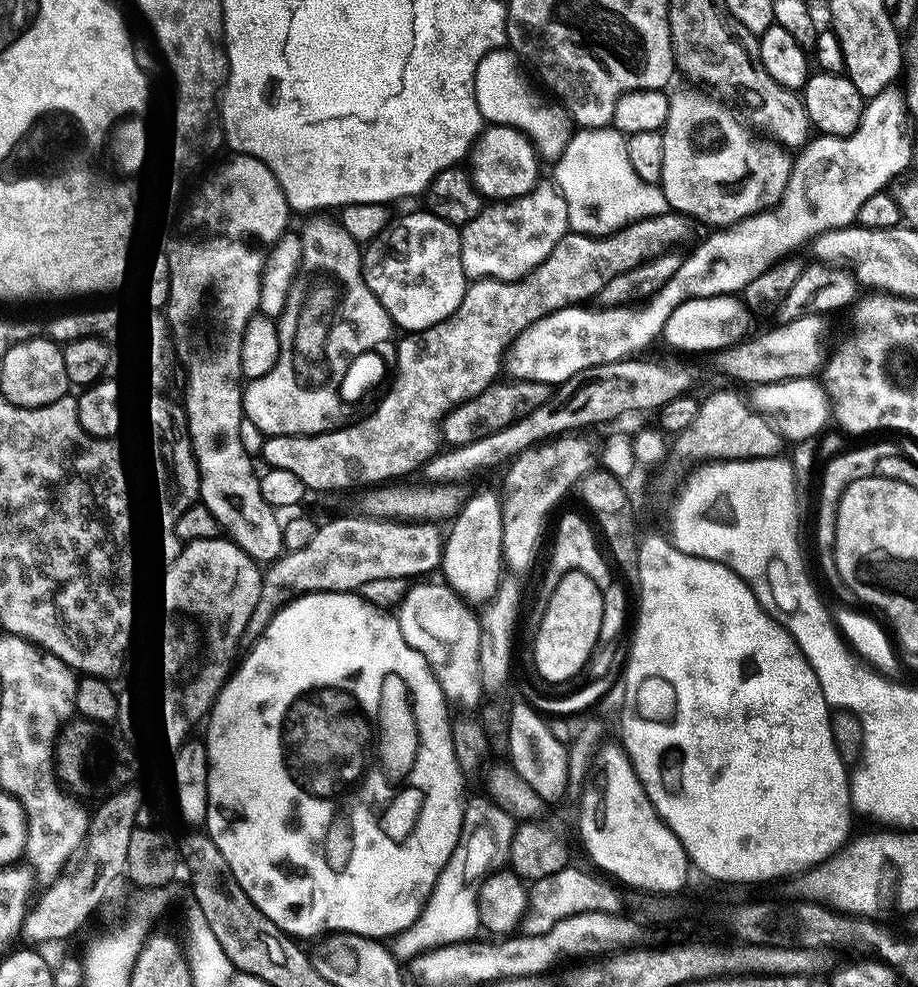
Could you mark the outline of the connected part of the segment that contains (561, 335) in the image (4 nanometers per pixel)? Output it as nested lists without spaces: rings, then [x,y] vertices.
[[[676,278],[670,279],[655,295],[641,306],[621,306],[619,308],[597,308],[588,310],[586,306],[568,305],[562,310],[554,311],[551,315],[556,318],[556,360],[552,360],[552,386],[563,385],[574,374],[594,365],[612,364],[614,361],[627,359],[648,345],[655,337],[658,338],[664,330],[670,314],[682,302],[694,297],[712,297],[711,292],[688,292],[684,284],[676,284]]]

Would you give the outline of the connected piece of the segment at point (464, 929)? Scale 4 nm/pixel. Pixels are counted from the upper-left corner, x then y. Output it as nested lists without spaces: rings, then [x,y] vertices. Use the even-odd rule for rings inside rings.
[[[448,866],[446,872],[442,874],[438,888],[430,900],[430,906],[426,908],[420,922],[403,928],[391,939],[390,951],[399,961],[409,961],[417,955],[439,946],[467,941],[472,938],[470,936],[477,929],[479,930],[478,903],[473,889],[464,886],[462,889],[456,890],[452,886],[458,886],[456,872],[450,874],[450,866]]]

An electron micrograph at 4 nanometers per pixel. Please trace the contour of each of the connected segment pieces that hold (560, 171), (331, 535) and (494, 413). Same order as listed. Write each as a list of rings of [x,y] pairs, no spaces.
[[[615,127],[580,128],[568,143],[564,155],[555,161],[554,168],[554,183],[564,195],[568,226],[573,232],[581,232],[584,236],[610,236],[638,220],[651,220],[652,217],[665,215],[669,211],[661,185],[644,180],[630,164],[625,133],[616,131]]]
[[[344,516],[329,524],[321,523],[314,539],[307,546],[302,546],[302,550],[285,551],[276,558],[281,560],[271,561],[272,569],[269,572],[267,569],[262,576],[258,606],[254,606],[254,614],[250,614],[250,622],[243,634],[245,641],[259,640],[290,598],[304,596],[307,592],[356,592],[371,579],[387,576],[412,578],[415,572],[431,570],[432,560],[427,550],[416,549],[415,523],[363,519]]]
[[[530,381],[494,382],[482,394],[470,398],[465,404],[460,404],[442,422],[442,436],[449,445],[463,446],[473,444],[482,438],[492,436],[504,429],[511,429],[518,420],[531,414],[536,408],[553,399],[553,389],[546,384],[535,384]]]

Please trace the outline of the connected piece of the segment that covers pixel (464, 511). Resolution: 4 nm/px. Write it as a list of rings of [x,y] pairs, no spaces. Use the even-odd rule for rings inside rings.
[[[475,493],[455,515],[452,522],[454,524],[444,546],[441,575],[448,587],[472,608],[484,606],[481,600],[476,600],[476,592],[480,592],[480,588],[492,588],[497,595],[502,584],[500,570],[503,571],[504,564],[500,506],[501,501],[497,493]],[[452,572],[456,572],[456,576],[452,576]],[[468,592],[472,592],[472,596],[468,596]]]

